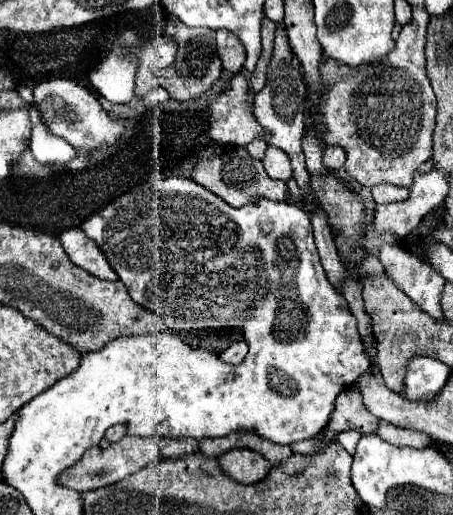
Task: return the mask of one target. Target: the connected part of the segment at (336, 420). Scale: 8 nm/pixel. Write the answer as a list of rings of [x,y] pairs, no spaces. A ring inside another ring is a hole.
[[[346,389],[336,397],[336,409],[330,417],[330,423],[324,427],[322,435],[318,435],[318,441],[334,441],[334,437],[342,431],[358,431],[360,435],[376,433],[378,431],[378,419],[372,417],[372,413],[364,407],[360,395]]]

